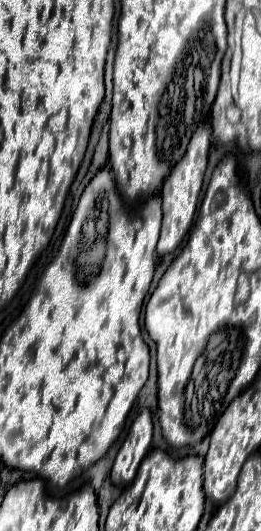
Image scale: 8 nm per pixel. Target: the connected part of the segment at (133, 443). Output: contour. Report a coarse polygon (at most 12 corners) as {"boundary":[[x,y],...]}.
{"boundary":[[151,412],[135,418],[111,470],[131,484],[153,438]]}

